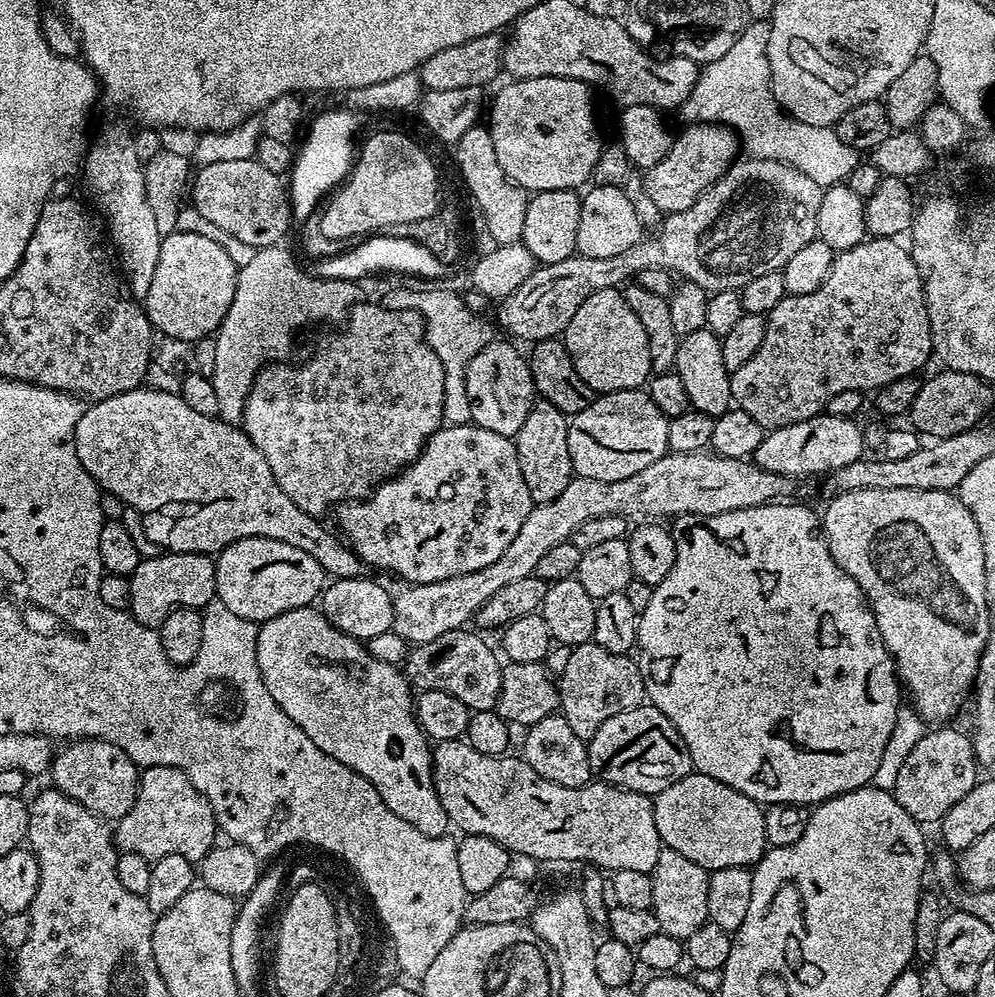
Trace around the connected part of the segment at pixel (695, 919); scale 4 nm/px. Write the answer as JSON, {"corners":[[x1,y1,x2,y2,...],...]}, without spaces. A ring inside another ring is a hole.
{"corners":[[661,847,656,868,650,875,654,886,651,912,657,916,662,932,685,941,698,930,698,926,709,923,706,906,709,869,698,866,698,862,690,862,690,858,678,854,678,850]]}

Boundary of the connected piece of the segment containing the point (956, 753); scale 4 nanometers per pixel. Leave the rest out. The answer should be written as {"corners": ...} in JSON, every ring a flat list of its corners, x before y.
{"corners":[[936,726,933,730,925,731,924,737,910,751,902,763,898,780,891,793,895,796,898,806,910,814,921,826,935,825,970,790,978,779,978,765,972,737,967,731,959,732,952,726]]}

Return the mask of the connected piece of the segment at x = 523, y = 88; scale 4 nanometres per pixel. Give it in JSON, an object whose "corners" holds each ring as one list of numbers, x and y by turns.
{"corners":[[547,76,546,78,526,78,525,80,513,79,512,84,508,84,496,96,496,101,491,101,490,112,492,108,492,140,490,139,490,147,494,157,494,163,503,172,513,184,517,184,519,188,527,190,529,193,545,192,546,190,580,190,585,187,592,179,592,171,594,170,594,162,598,162,598,154,602,147,602,139,596,133,596,116,592,113,592,92,593,89,587,84,583,84,581,80,574,78,566,78,565,76]]}

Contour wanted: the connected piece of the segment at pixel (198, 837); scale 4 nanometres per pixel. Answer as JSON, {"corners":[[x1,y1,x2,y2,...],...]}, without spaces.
{"corners":[[154,766,141,771,134,806,114,824,117,849,142,854,149,862,166,858,166,854,182,854,182,858,198,862,217,840,218,825,210,802,206,802,185,772,170,766]]}

